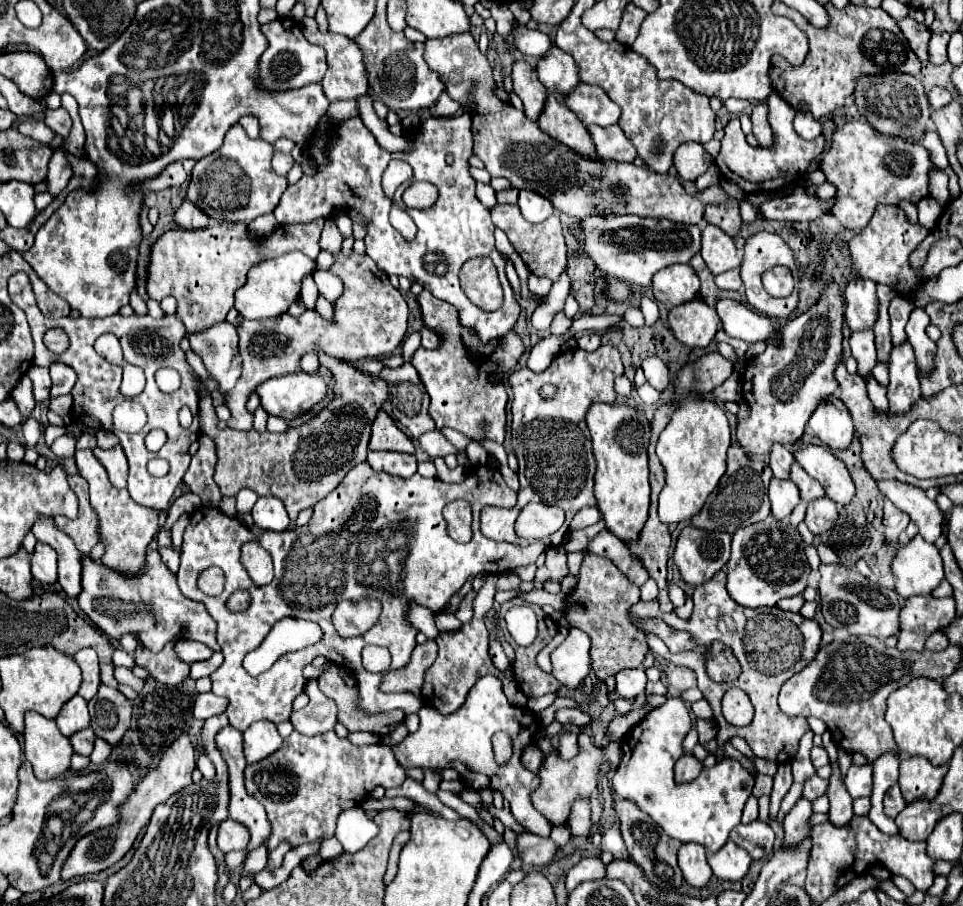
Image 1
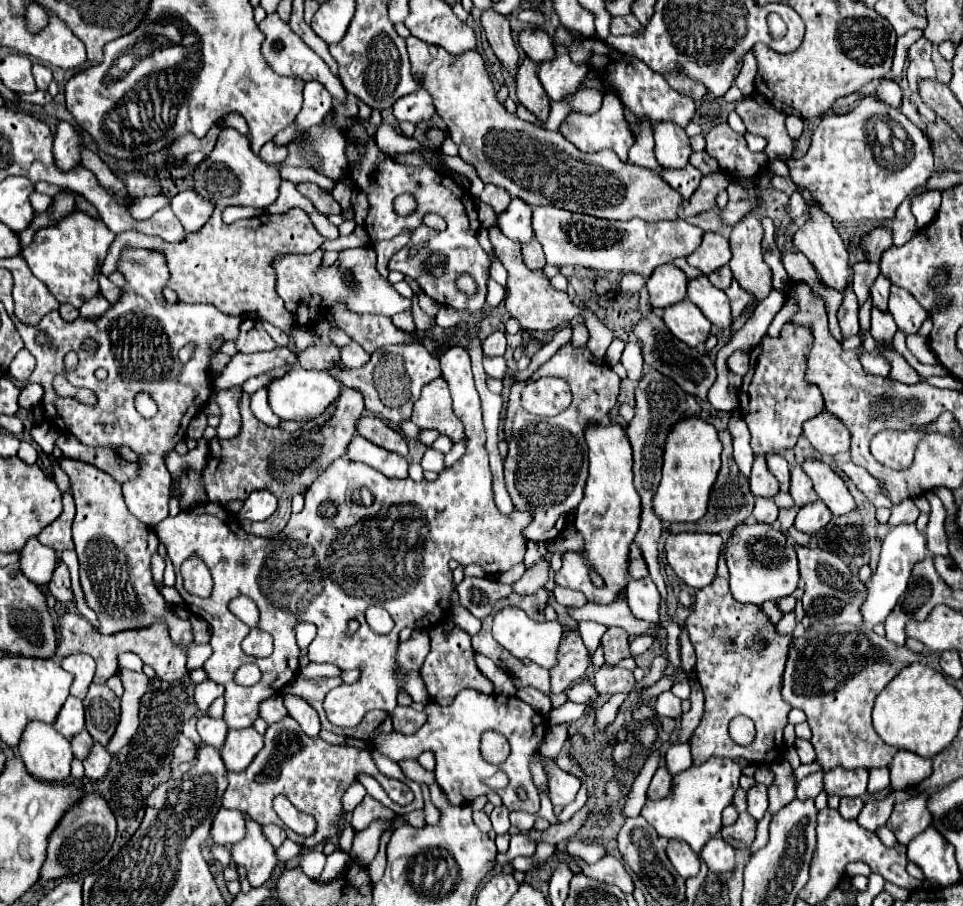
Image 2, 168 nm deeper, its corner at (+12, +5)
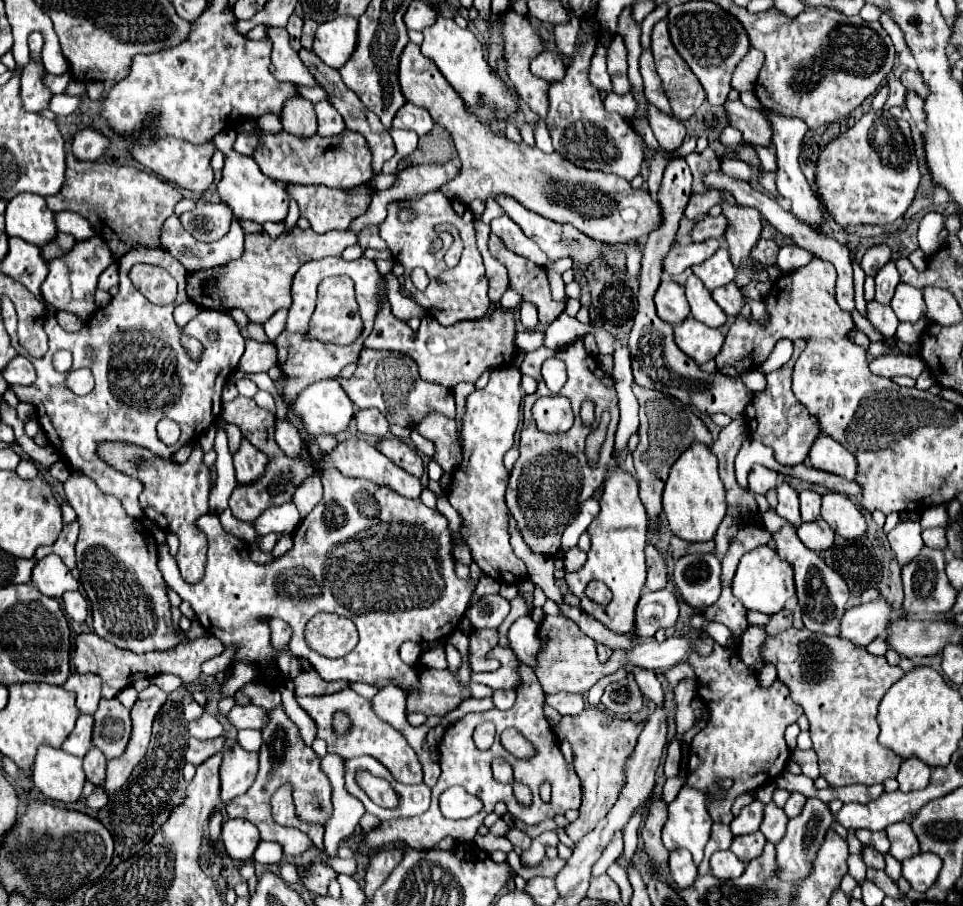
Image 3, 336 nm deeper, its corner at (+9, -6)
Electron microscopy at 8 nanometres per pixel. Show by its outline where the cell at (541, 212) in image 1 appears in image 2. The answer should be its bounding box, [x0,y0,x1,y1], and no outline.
[497,198,533,242]

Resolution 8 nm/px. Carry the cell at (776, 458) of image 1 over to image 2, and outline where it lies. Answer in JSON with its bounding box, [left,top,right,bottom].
[767,454,789,492]

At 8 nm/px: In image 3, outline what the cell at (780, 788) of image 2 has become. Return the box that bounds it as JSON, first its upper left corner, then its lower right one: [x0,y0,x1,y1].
[760,801,788,843]

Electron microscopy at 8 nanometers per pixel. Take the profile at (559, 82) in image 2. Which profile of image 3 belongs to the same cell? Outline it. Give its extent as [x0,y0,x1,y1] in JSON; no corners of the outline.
[546,17,644,181]

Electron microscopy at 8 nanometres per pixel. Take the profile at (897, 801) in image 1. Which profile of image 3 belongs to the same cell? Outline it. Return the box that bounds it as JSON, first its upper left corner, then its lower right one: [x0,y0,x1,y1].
[856,829,890,853]

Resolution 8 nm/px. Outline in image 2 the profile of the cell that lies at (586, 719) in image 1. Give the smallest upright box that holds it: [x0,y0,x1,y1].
[515,688,551,716]

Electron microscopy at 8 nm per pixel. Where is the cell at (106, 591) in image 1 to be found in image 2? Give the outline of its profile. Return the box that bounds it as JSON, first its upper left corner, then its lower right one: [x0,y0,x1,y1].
[191,618,209,644]

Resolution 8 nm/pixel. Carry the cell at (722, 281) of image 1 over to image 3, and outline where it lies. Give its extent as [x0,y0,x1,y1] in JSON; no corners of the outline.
[712,281,744,317]

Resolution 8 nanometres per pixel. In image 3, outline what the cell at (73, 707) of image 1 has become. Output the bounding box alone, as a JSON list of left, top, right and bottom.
[62,715,92,757]

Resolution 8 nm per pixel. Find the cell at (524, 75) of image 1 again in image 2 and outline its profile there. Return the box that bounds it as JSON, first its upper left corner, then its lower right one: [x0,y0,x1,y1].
[481,8,519,76]

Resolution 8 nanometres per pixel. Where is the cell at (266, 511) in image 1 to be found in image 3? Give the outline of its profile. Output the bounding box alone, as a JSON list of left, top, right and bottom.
[254,503,302,535]

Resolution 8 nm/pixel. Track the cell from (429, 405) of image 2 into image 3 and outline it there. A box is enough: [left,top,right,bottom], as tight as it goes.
[416,411,462,473]

